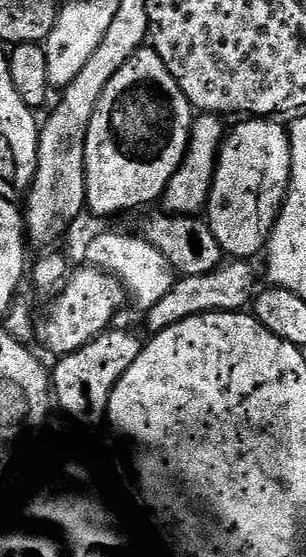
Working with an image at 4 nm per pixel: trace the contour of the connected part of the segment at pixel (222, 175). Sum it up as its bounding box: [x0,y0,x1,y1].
[204,116,289,258]

